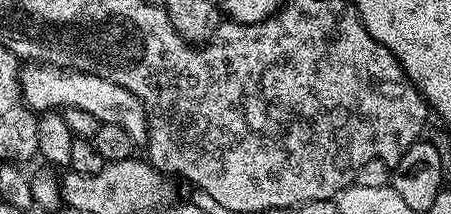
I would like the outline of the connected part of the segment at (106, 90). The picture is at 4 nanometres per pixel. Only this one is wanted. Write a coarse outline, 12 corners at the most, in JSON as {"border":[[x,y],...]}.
{"border":[[56,64],[21,68],[21,99],[38,114],[87,110],[137,146],[145,108],[123,86]]}

